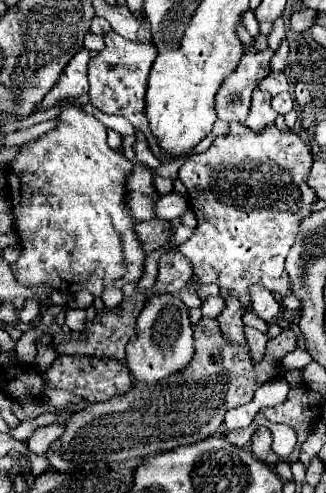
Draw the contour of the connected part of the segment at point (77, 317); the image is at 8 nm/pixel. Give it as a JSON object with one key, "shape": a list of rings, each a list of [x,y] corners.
{"shape":[[[69,310],[65,315],[65,325],[74,332],[81,332],[86,322],[86,310]]]}

